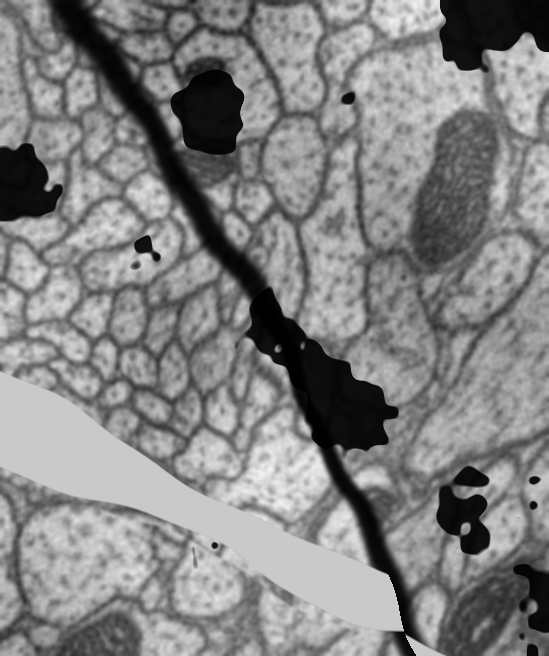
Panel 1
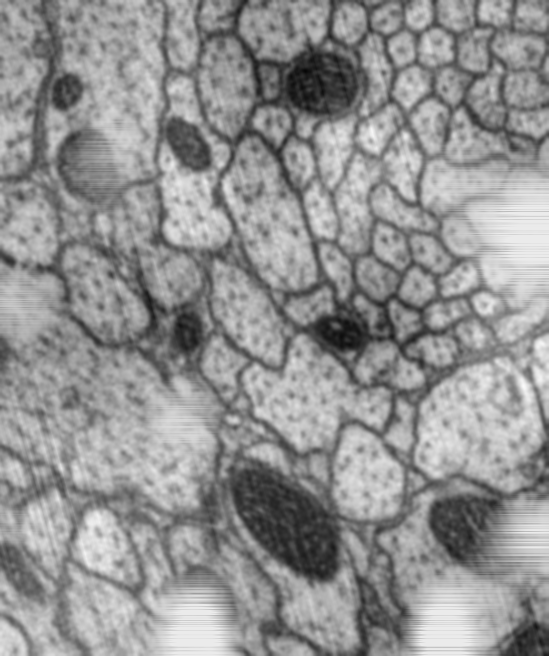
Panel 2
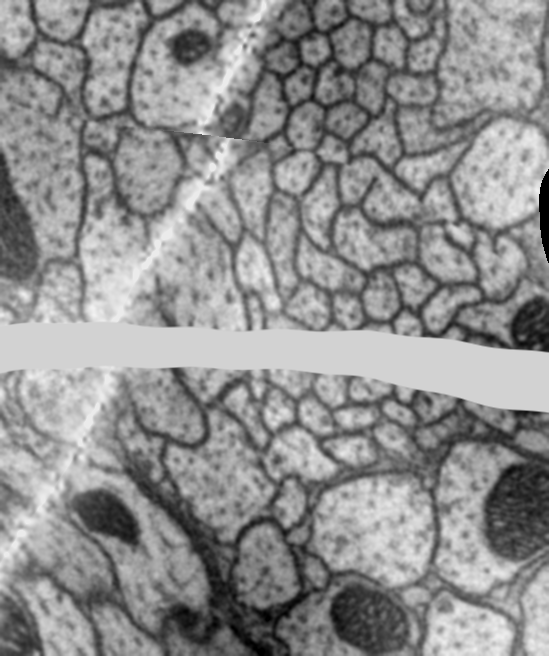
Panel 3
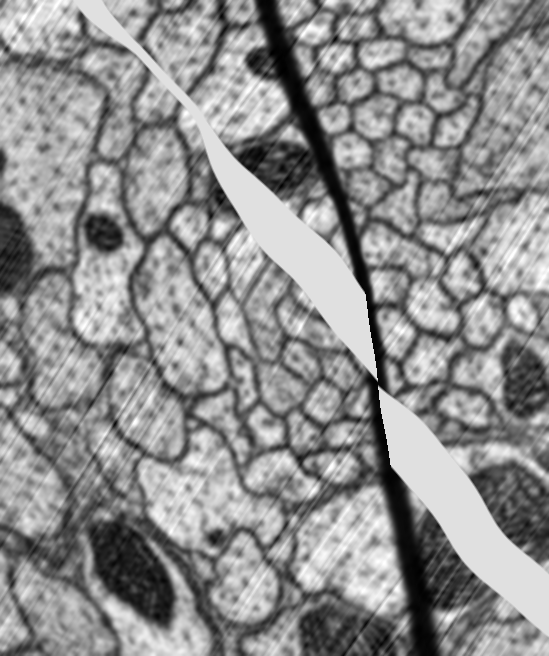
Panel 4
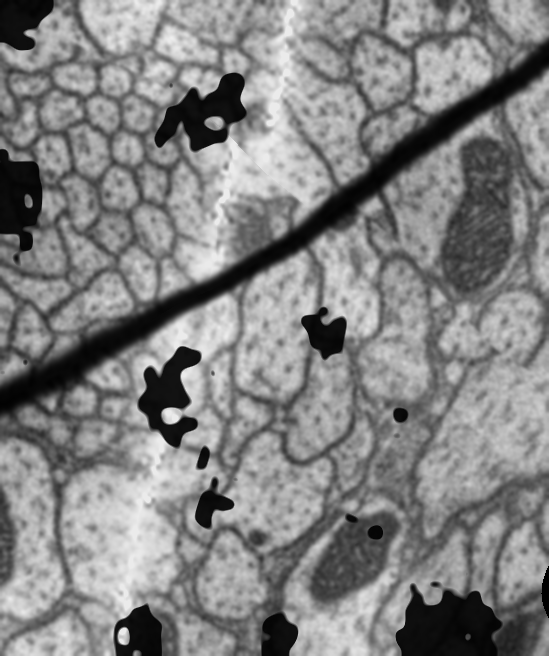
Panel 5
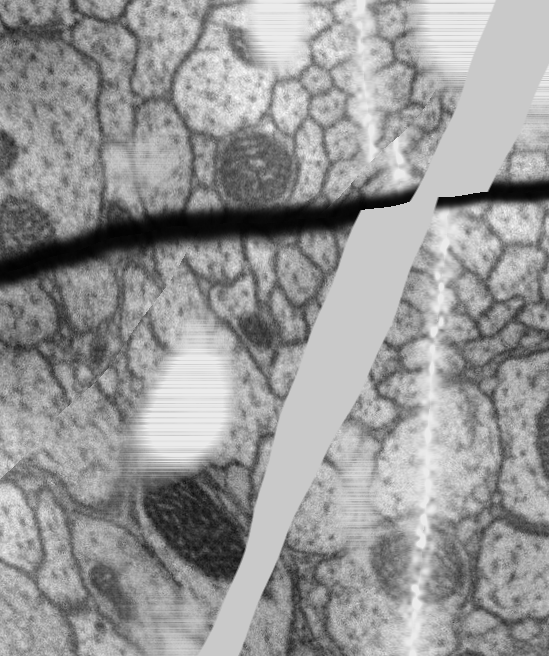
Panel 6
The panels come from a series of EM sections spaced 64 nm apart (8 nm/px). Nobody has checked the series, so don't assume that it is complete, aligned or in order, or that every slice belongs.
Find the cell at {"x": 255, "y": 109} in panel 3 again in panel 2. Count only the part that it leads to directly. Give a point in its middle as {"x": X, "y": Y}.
{"x": 378, "y": 72}

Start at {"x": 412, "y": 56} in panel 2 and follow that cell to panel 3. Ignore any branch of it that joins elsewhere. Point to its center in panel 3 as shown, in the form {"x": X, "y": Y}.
{"x": 298, "y": 88}

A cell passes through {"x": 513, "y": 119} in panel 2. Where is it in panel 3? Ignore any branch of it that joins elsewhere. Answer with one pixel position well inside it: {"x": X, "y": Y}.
{"x": 414, "y": 172}

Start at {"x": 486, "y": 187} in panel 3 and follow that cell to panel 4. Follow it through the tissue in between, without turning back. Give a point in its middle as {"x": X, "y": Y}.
{"x": 531, "y": 248}

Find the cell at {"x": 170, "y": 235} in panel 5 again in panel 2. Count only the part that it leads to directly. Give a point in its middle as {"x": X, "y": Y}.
{"x": 411, "y": 84}

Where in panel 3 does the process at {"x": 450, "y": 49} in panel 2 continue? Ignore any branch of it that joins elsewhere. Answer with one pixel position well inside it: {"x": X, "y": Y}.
{"x": 332, "y": 85}

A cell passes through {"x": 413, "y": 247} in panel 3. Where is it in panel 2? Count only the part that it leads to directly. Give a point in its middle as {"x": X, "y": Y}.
{"x": 443, "y": 187}

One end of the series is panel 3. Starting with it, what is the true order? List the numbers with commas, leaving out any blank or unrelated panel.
3, 1, 5, 4, 6, 2

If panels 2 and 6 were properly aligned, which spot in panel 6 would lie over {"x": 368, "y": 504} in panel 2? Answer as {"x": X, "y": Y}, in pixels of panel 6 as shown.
{"x": 317, "y": 534}

